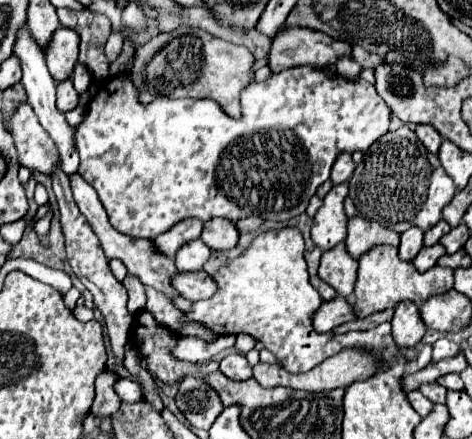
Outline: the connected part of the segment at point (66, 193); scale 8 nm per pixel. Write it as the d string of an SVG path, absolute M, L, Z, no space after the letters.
M57 169L53 173L53 193L57 199L57 209L59 209L59 223L61 223L61 233L65 237L65 251L67 251L67 261L73 269L73 273L79 277L79 281L91 291L93 301L97 305L97 309L101 311L105 325L107 325L107 333L109 333L109 341L113 345L113 351L119 359L123 359L123 345L129 339L129 329L133 325L133 315L127 311L127 291L125 287L113 277L107 257L101 249L101 243L97 241L97 235L93 233L91 225L87 223L87 219L83 217L83 213L77 209L71 189L69 189L69 177Z

